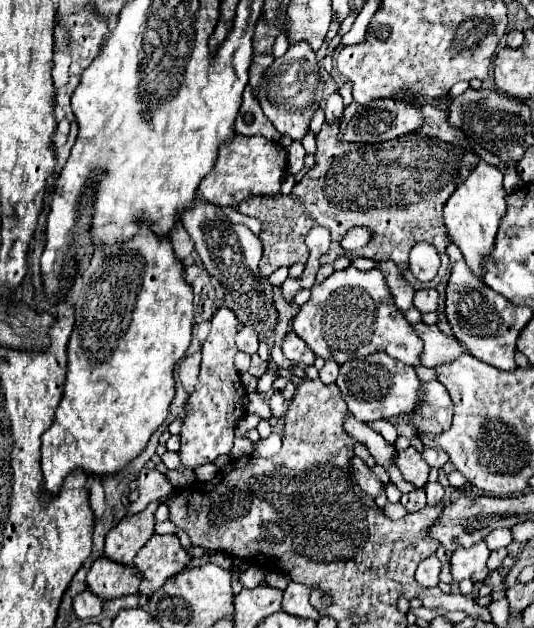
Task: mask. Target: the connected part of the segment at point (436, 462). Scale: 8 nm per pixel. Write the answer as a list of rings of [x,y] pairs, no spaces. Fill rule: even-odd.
[[[422,446],[422,458],[424,458],[430,466],[434,466],[434,468],[442,468],[442,466],[448,462],[446,452],[436,450],[436,448],[430,448],[430,446]]]

